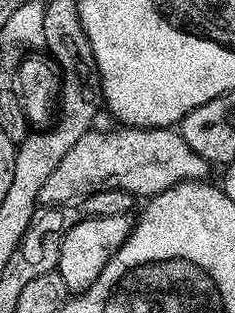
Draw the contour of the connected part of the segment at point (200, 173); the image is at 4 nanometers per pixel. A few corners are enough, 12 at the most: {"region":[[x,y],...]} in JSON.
{"region":[[175,128],[82,135],[40,205],[102,191],[136,199],[202,181],[210,162]]}

